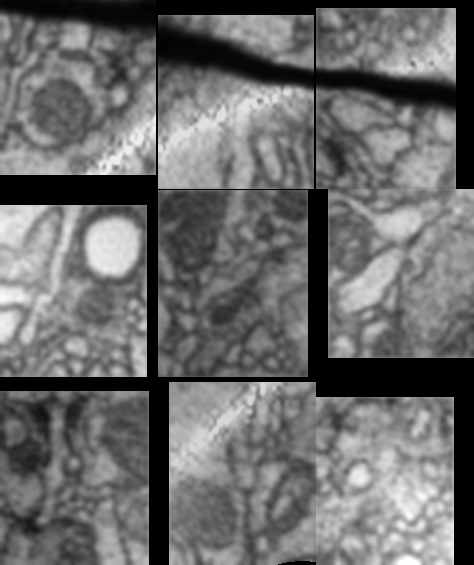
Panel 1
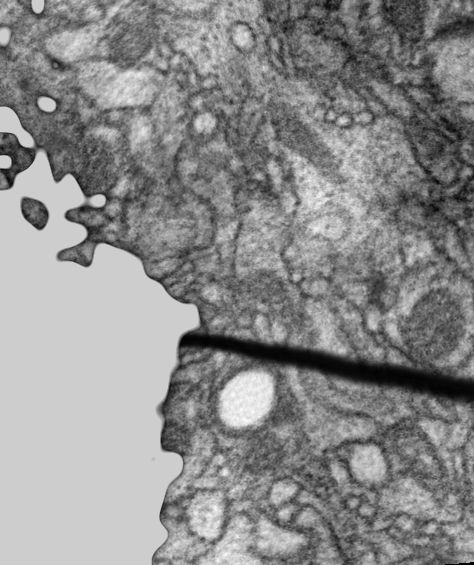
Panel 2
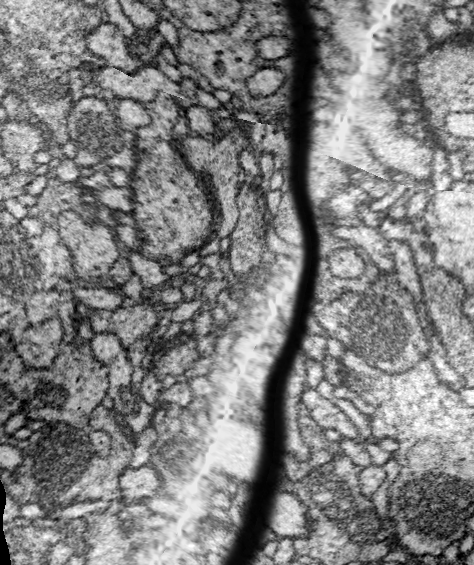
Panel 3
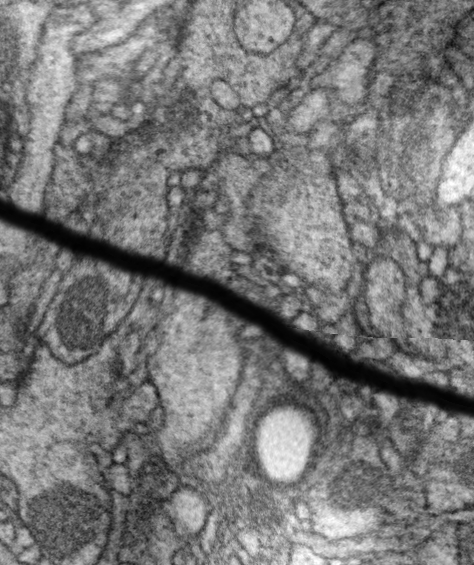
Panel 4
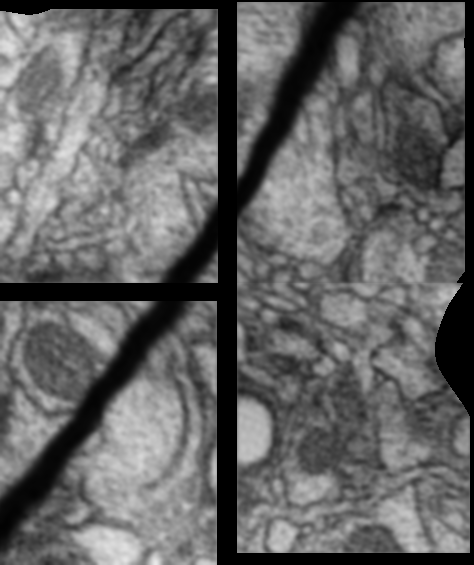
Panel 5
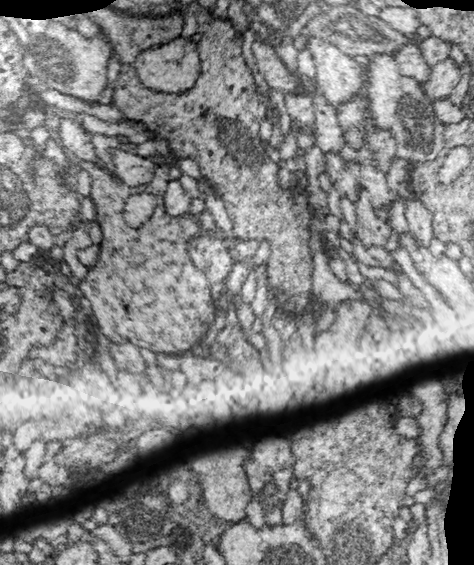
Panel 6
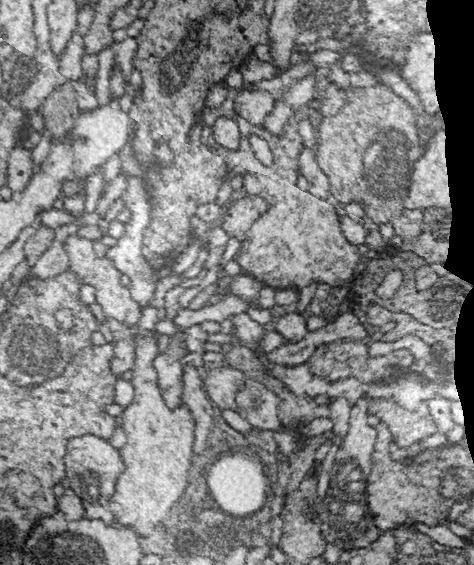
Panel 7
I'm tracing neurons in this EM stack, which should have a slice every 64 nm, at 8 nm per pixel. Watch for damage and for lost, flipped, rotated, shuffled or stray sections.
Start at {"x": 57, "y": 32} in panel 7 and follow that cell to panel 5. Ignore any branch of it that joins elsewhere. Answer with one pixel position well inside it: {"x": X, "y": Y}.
{"x": 107, "y": 41}

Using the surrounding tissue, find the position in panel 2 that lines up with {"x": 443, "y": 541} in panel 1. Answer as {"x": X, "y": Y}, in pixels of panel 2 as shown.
{"x": 172, "y": 99}

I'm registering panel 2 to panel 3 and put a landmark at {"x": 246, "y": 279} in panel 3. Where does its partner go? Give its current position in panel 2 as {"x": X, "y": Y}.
{"x": 254, "y": 289}

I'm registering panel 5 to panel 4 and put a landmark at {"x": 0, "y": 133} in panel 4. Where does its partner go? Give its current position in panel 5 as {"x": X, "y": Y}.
{"x": 26, "y": 141}

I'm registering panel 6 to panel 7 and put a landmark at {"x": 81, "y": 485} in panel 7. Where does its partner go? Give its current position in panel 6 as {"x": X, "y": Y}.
{"x": 279, "y": 484}

